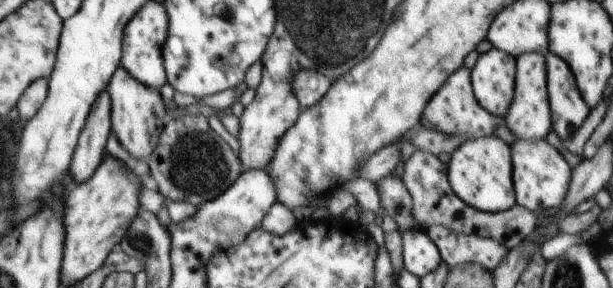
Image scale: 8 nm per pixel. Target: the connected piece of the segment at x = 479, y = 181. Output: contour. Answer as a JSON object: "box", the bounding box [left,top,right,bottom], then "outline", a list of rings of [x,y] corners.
{"box":[448,136,516,213],"outline":[[[484,136],[469,139],[451,153],[448,181],[453,192],[469,206],[483,212],[496,213],[516,205],[510,145],[502,138]]]}

